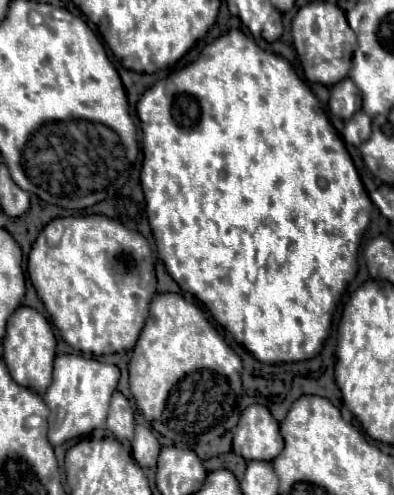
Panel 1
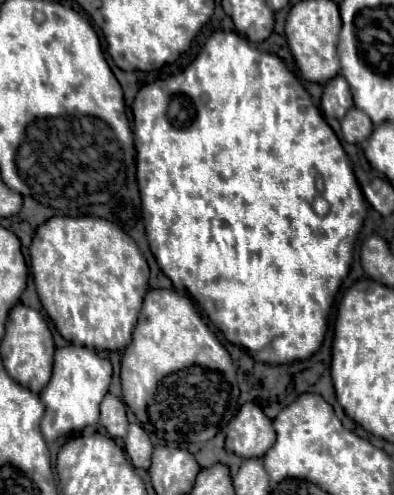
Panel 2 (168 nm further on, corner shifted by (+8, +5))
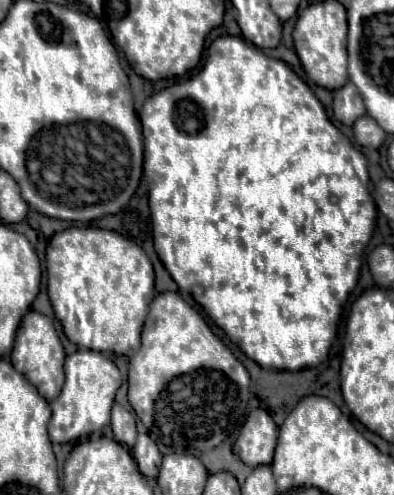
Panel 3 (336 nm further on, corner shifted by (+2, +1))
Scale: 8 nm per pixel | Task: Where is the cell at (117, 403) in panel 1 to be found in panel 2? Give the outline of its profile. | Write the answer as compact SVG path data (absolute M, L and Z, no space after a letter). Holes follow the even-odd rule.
M106 395L102 405L100 405L100 423L106 427L106 431L112 437L126 437L126 429L128 429L128 419L126 419L126 405L114 397L114 395Z

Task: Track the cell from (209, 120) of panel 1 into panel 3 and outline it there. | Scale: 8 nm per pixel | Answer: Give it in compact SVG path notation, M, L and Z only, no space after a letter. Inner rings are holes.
M232 35L218 37L208 47L206 63L198 75L152 95L140 111L140 121L144 142L143 177L150 187L148 197L154 247L164 267L176 281L181 297L185 300L188 295L200 303L208 313L205 319L211 319L207 324L220 327L227 336L225 338L260 367L276 371L300 371L306 367L318 367L328 357L342 305L347 301L350 291L356 287L362 255L372 237L372 229L375 228L378 211L369 189L366 157L330 123L322 103L284 61L266 57L258 47L250 45L242 37Z

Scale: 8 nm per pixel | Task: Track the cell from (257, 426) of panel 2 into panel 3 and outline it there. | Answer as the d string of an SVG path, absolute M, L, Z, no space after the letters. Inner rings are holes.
M254 409L240 429L234 453L250 467L272 463L278 427L264 409Z

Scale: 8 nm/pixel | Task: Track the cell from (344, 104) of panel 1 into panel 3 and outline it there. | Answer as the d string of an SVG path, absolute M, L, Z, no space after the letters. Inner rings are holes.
M350 81L344 87L334 91L332 109L334 109L336 121L340 121L344 125L352 125L358 117L362 117L366 113L364 101L362 101L356 85L350 83Z

